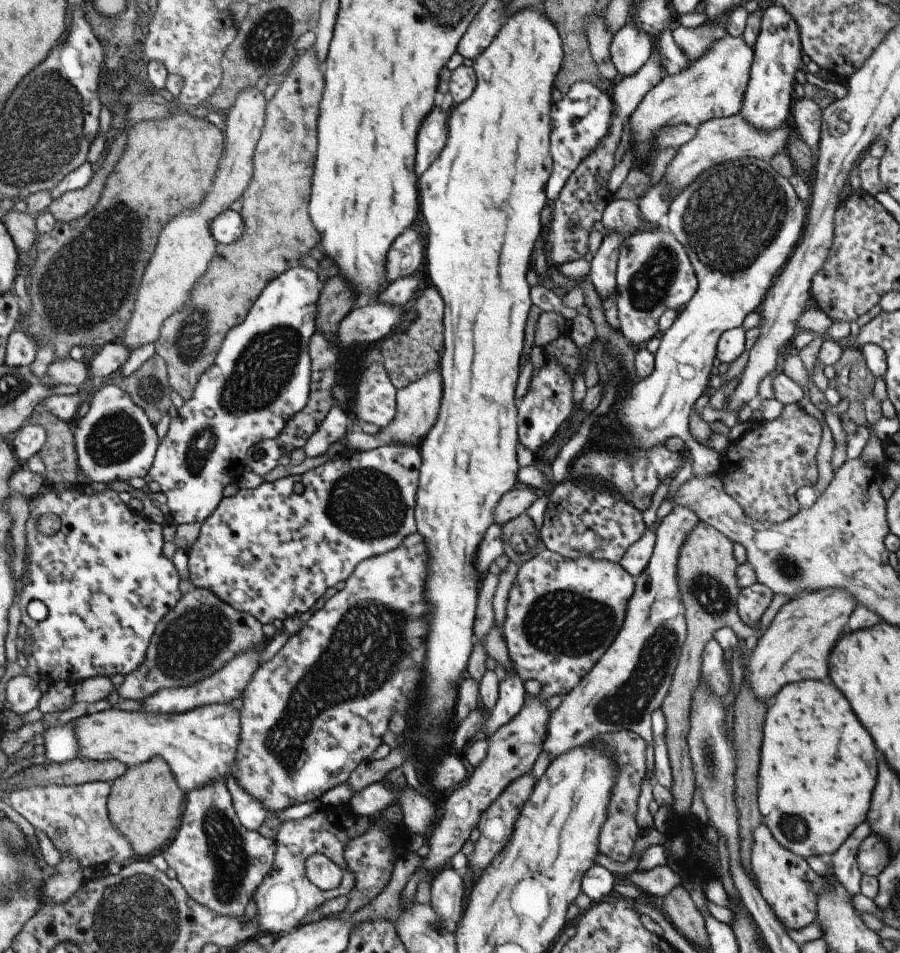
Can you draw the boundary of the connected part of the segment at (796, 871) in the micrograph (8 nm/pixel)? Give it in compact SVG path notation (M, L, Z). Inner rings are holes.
M762 822L753 832L753 844L749 856L751 872L757 890L761 893L767 906L775 913L775 916L785 922L789 930L799 930L807 926L815 918L817 896L823 890L831 890L821 875L817 875L805 859L783 848L769 832L769 828Z

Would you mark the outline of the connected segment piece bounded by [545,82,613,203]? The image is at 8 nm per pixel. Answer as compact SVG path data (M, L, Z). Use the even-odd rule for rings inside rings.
M575 82L571 88L562 94L561 100L551 104L549 118L551 118L551 132L549 132L549 154L553 162L549 178L545 185L548 203L554 201L561 188L575 167L595 150L595 146L607 136L611 124L613 104L611 97L587 82Z

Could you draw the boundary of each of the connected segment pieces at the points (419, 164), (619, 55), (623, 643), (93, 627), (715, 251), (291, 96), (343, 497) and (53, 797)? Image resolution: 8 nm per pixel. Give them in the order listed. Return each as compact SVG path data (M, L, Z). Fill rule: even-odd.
M435 106L423 120L423 124L419 126L417 132L417 142L415 142L415 174L419 176L427 164L431 164L433 156L439 154L439 148L443 148L443 140L445 140L447 132L445 132L445 112Z
M631 15L611 37L609 56L617 74L622 77L635 74L651 54L651 38L643 30L637 30Z
M672 507L658 522L654 532L654 545L645 570L634 576L634 590L626 604L625 616L617 632L617 636L603 652L603 656L593 664L593 668L581 677L581 680L566 694L563 695L559 705L549 714L547 734L543 740L543 752L547 754L548 762L555 760L559 754L579 748L589 743L589 740L599 734L629 730L640 736L647 745L653 748L651 734L651 712L660 708L665 700L673 672L677 668L681 647L686 637L686 622L684 619L685 608L679 598L675 570L677 570L677 556L679 548L685 542L685 536L701 522L693 510Z
M44 487L43 494L37 493L33 498L28 499L28 508L29 508L29 516L27 517L27 522L25 522L25 536L26 536L26 544L27 544L27 560L25 560L25 570L22 570L22 574L20 576L21 582L23 582L23 588L21 588L21 592L19 592L19 612L20 612L20 618L19 622L27 628L26 634L29 636L29 640L31 640L31 644L29 644L29 648L31 648L31 654L30 658L33 660L32 665L35 665L38 670L38 676L42 677L43 679L46 679L49 682L54 681L63 681L66 683L69 683L70 685L74 685L75 683L91 678L91 677L97 677L97 676L113 676L113 674L121 674L122 676L125 676L126 674L129 674L132 670L135 670L141 664L141 661L143 658L145 658L145 652L147 652L147 646L149 646L149 642L151 642L151 636L153 636L153 632L155 632L155 626L157 626L157 622L177 604L177 600L179 600L179 597L181 594L179 594L178 584L179 584L179 574L177 574L177 570L175 570L175 566L173 566L173 563L171 563L170 560L163 557L163 554L161 553L161 546L163 545L163 538L161 534L161 527L159 523L154 523L153 521L147 519L143 516L140 512L133 512L129 507L126 506L125 503L123 503L119 497L117 496L117 493L115 491L112 491L111 489L105 490L104 492L97 492L96 494L91 494L91 496L87 496L87 494L82 493L81 487L78 489L74 488L73 490L61 490L59 494L55 494L55 491L49 487ZM41 512L53 512L57 518L61 518L61 528L59 528L59 532L55 532L53 536L41 536L37 530L35 530L35 520L39 518L39 514ZM33 600L39 600L39 602L42 602L47 609L47 615L45 620L43 621L34 621L31 619L27 612L25 612L25 608L27 604Z
M751 157L714 164L700 172L687 188L672 199L666 212L666 228L686 250L697 279L697 288L687 304L678 310L673 324L659 333L659 346L653 355L653 372L633 384L625 398L613 408L611 417L614 418L617 412L616 424L621 426L619 434L629 434L629 447L649 450L677 436L691 453L691 473L694 477L719 473L721 453L697 443L689 435L687 417L691 416L695 400L709 388L707 382L714 372L712 364L717 340L726 330L741 327L749 312L759 309L772 280L800 241L806 213L805 204L797 198L788 179L779 176L770 163Z
M311 44L311 47L307 48L307 50L297 53L289 70L287 70L283 76L278 79L278 87L265 105L265 120L263 128L261 129L261 134L257 139L255 150L253 151L251 178L249 180L249 184L245 186L245 190L241 192L243 201L238 213L241 214L241 218L243 218L243 226L245 226L245 230L243 230L243 234L241 234L241 238L239 238L237 242L232 242L228 245L216 244L214 252L215 256L209 260L209 266L207 266L205 276L201 278L201 282L199 282L199 284L195 282L195 284L193 284L193 288L191 288L191 292L189 292L189 302L187 302L181 310L173 312L171 316L168 316L165 320L163 320L163 324L161 324L161 328L159 329L159 336L153 343L155 348L154 352L161 356L165 362L166 374L168 376L168 384L170 385L170 388L175 390L175 392L177 392L184 401L193 396L193 389L195 388L197 379L203 374L204 370L207 370L207 368L213 364L213 359L217 354L217 349L229 328L233 328L235 324L243 322L243 318L245 318L245 315L249 312L249 308L251 308L253 301L257 298L257 296L259 296L263 288L267 286L267 283L270 280L273 280L273 278L277 278L277 275L283 272L283 268L287 268L287 264L297 262L297 252L299 252L299 256L301 256L301 254L305 254L309 248L313 248L313 246L317 244L315 228L311 228L311 222L307 220L307 196L309 196L311 166L313 166L313 160L315 160L315 158L313 158L313 148L315 148L317 102L321 100L321 88L323 88L323 80L321 80L321 72L319 72L319 68L321 68L321 66L323 66L323 62L321 62L321 64L317 62L315 52L313 52L313 44Z
M388 444L365 452L346 450L332 460L327 460L303 474L279 478L272 482L263 481L262 484L253 489L238 489L234 496L223 497L219 500L215 510L201 523L199 534L197 534L196 540L186 554L187 570L192 587L207 588L221 602L225 602L227 606L231 606L237 612L244 612L249 614L249 616L253 616L261 625L272 623L274 618L283 621L285 618L298 617L303 612L313 609L313 604L316 604L315 601L321 598L322 593L327 588L345 580L351 574L353 568L355 568L355 564L359 564L361 560L371 556L377 556L393 550L401 544L401 540L407 534L415 532L415 526L413 526L413 506L415 506L417 468L419 468L418 447L405 446L405 444ZM296 481L301 483L303 488L299 494L293 491L293 485Z
M88 782L81 786L36 786L17 788L6 801L19 816L23 816L34 830L42 831L59 854L69 854L83 868L117 862L124 864L134 859L131 846L119 834L107 816L107 794L110 783Z

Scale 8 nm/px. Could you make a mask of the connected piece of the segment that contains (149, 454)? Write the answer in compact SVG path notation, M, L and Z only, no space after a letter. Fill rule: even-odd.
M102 386L89 401L89 409L71 425L76 470L90 483L145 478L159 444L155 427L145 412L119 386Z

